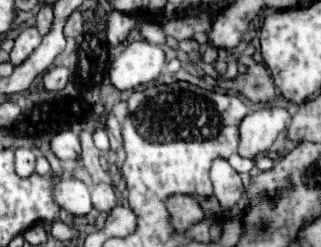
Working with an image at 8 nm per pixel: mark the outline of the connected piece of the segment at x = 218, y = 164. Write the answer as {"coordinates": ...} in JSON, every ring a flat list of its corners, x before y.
{"coordinates":[[222,157,214,159,212,161,212,169,210,169,210,179,212,179,212,185,214,185,214,195,218,197,222,209,228,209,232,207,242,191,244,191,244,185,242,185,242,179,240,175,230,167,230,163]]}

